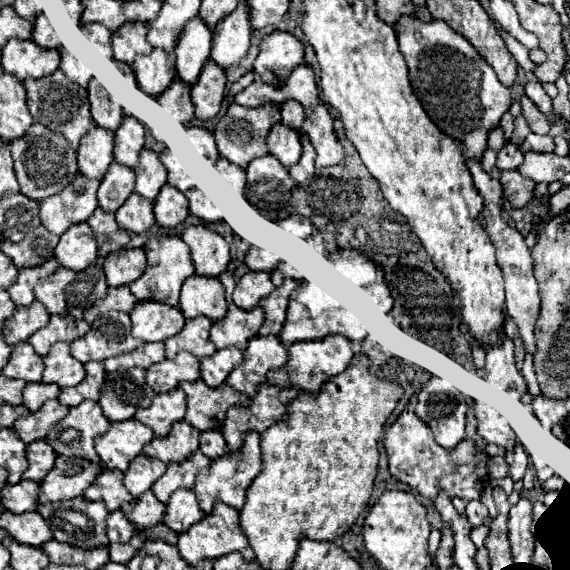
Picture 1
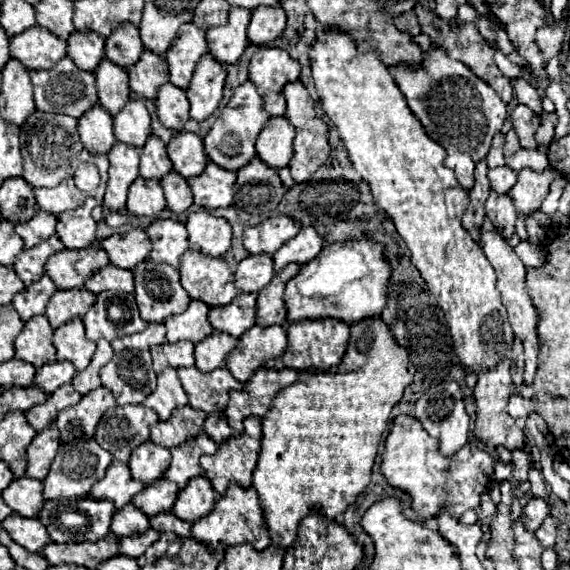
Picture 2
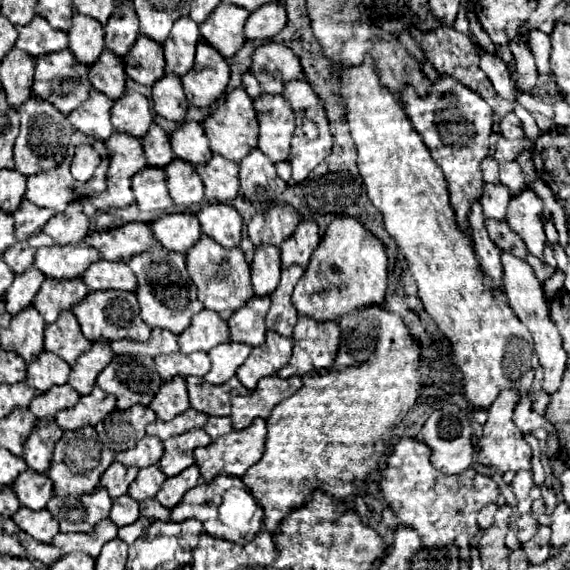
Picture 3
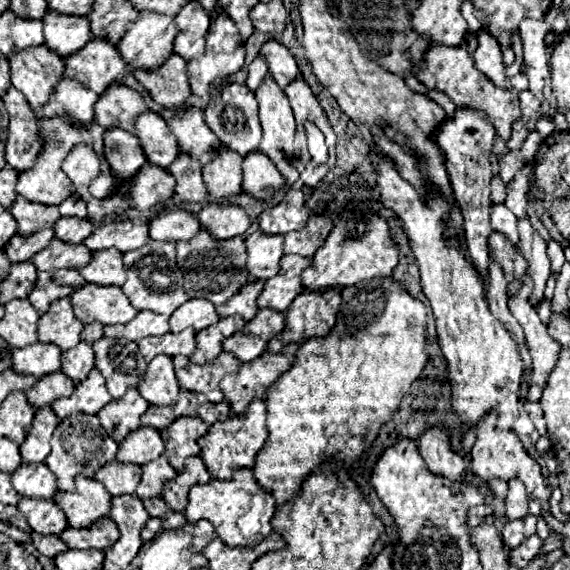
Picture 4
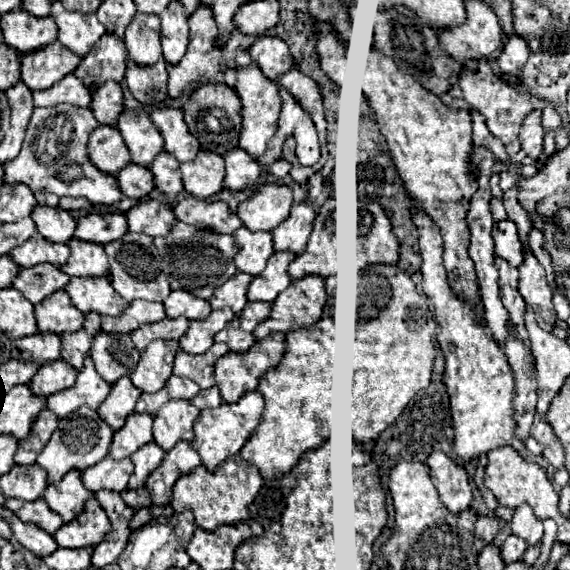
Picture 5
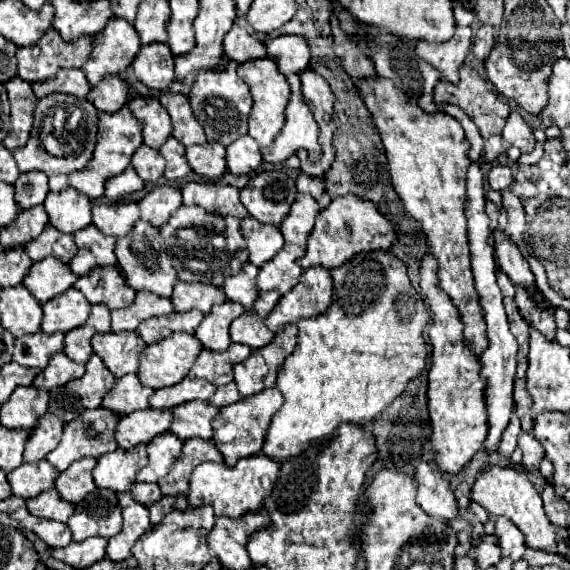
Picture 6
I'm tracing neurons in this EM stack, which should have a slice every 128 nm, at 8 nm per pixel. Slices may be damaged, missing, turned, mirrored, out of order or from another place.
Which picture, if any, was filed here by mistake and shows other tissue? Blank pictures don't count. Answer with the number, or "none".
none

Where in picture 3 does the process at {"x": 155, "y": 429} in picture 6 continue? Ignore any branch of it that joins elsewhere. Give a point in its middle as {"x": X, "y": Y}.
{"x": 148, "y": 453}

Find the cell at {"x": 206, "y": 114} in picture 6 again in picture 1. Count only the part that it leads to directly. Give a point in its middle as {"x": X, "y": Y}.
{"x": 251, "y": 124}

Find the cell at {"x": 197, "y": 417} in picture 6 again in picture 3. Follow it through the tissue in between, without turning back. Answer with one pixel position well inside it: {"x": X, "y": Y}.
{"x": 178, "y": 456}

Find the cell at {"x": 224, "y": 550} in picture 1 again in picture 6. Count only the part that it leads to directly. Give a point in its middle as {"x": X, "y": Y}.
{"x": 233, "y": 491}

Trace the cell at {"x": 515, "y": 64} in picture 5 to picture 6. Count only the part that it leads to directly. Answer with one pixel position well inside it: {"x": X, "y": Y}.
{"x": 483, "y": 42}

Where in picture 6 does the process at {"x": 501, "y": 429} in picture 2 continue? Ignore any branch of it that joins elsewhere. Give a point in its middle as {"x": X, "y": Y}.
{"x": 504, "y": 492}

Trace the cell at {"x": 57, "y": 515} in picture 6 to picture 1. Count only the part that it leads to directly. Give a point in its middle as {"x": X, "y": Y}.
{"x": 31, "y": 530}

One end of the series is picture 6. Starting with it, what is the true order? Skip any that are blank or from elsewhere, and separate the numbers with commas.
6, 5, 4, 3, 2, 1

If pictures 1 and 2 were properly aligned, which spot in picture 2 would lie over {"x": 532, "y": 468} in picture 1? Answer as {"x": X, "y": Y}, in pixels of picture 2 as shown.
{"x": 538, "y": 454}

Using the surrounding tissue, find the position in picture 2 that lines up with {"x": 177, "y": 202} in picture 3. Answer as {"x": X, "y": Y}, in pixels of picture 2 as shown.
{"x": 168, "y": 204}

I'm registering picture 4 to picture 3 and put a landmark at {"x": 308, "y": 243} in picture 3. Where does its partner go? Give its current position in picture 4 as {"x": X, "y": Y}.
{"x": 316, "y": 242}

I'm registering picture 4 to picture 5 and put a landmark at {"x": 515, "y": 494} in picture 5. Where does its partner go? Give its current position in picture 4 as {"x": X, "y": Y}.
{"x": 502, "y": 487}

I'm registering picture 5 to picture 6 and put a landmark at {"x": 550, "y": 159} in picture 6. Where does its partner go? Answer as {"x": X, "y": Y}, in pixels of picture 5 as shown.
{"x": 558, "y": 165}

